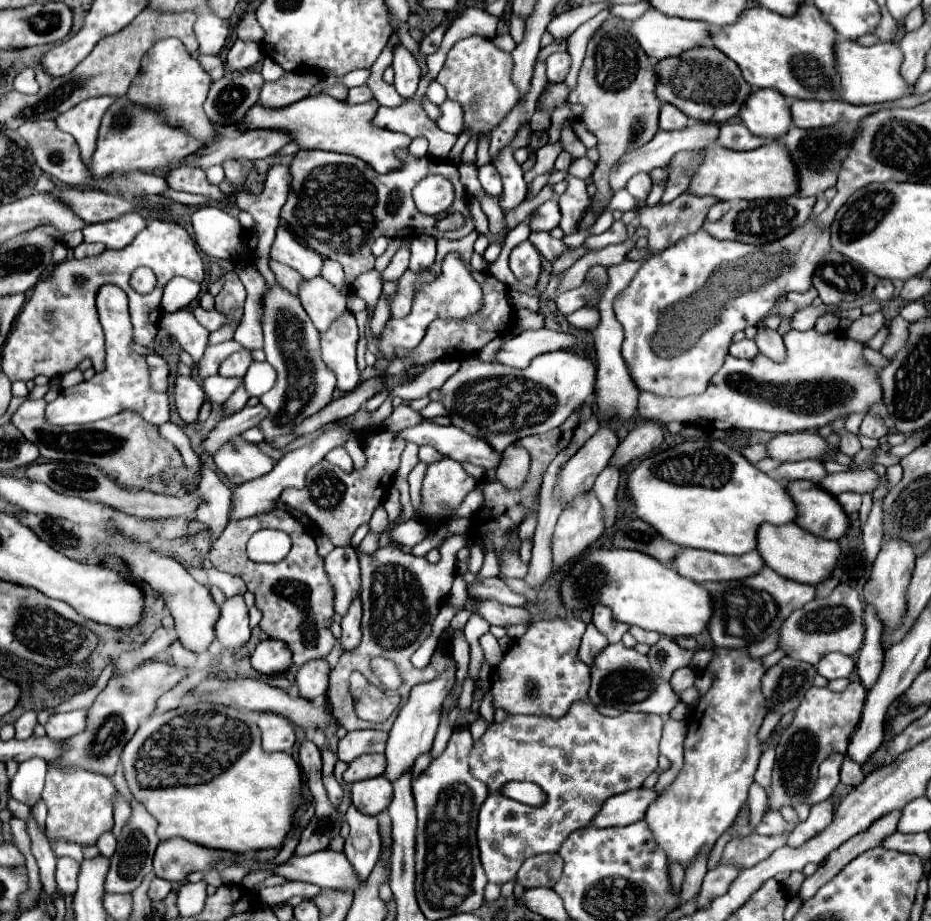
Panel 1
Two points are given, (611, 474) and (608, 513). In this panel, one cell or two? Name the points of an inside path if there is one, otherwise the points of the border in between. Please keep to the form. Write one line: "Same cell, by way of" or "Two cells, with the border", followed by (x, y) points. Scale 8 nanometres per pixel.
Same cell, by way of (606, 493)

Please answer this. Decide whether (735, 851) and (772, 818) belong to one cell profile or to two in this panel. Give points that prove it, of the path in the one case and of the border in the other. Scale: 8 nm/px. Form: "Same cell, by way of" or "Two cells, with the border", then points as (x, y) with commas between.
Two cells, with the border (756, 832), (763, 836), (776, 836), (781, 835), (783, 832), (786, 832), (787, 830), (791, 829)

